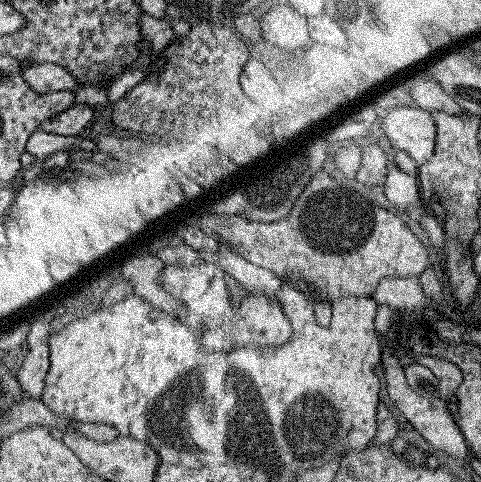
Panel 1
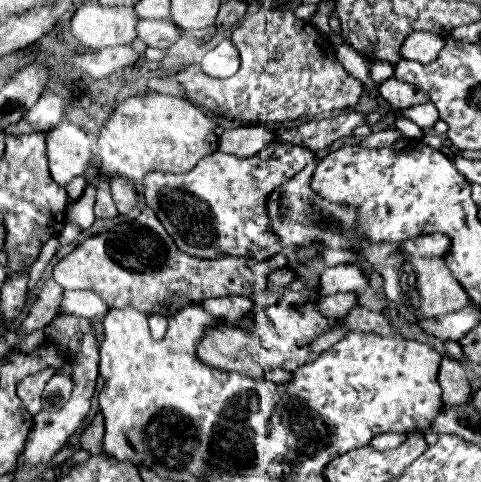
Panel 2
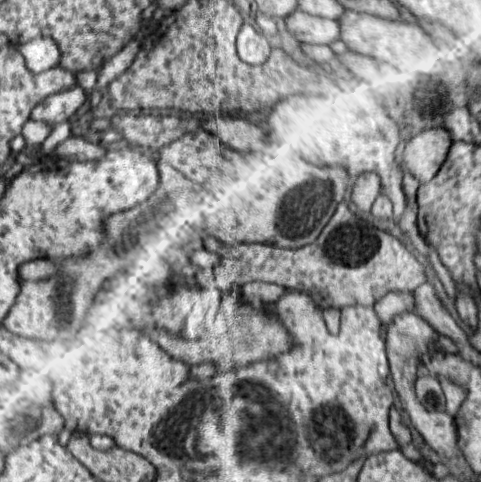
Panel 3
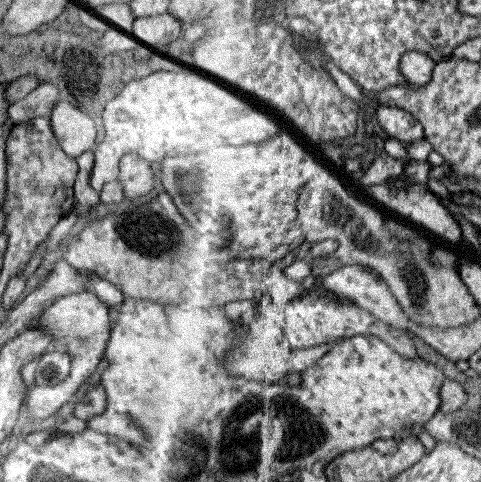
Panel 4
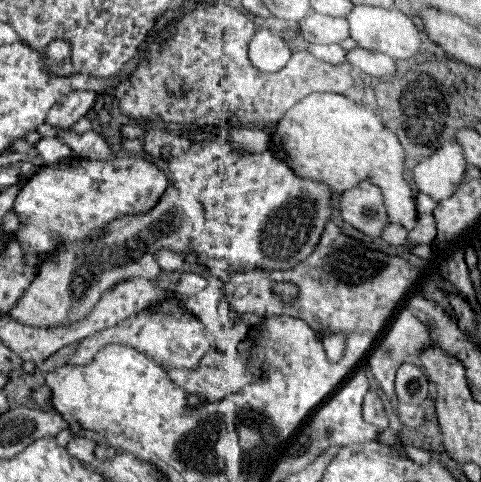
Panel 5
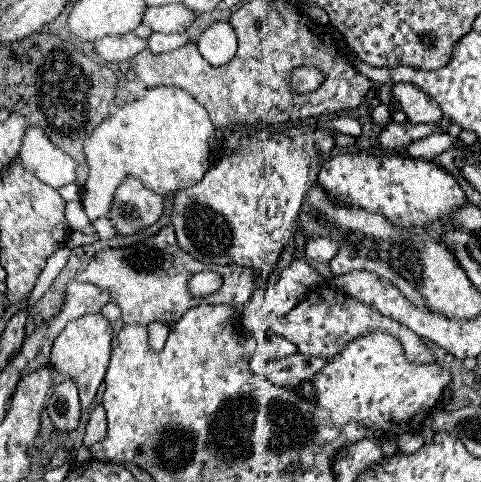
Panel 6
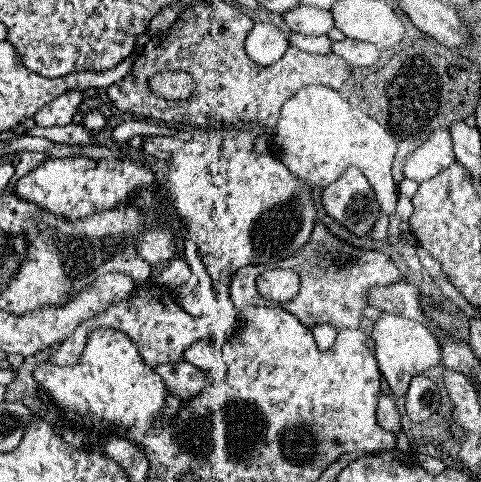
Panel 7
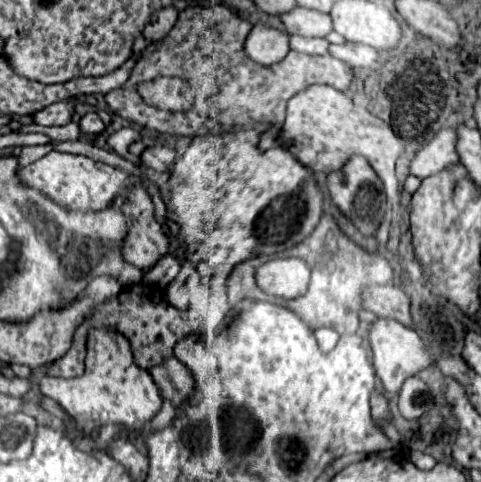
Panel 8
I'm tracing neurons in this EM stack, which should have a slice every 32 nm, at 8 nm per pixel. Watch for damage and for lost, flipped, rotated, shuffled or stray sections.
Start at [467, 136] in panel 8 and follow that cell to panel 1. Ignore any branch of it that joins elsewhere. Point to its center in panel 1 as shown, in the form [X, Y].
[429, 95]

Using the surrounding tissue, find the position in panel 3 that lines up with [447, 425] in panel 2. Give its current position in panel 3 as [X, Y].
[49, 427]

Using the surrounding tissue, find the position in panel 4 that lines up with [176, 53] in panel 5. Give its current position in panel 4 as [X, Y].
[293, 68]

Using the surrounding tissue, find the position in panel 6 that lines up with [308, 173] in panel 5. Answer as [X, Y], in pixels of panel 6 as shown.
[189, 178]

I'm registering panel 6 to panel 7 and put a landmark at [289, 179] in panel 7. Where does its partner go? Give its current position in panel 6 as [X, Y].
[201, 188]

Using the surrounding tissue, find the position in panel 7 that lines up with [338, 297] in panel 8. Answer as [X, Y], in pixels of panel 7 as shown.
[333, 297]

